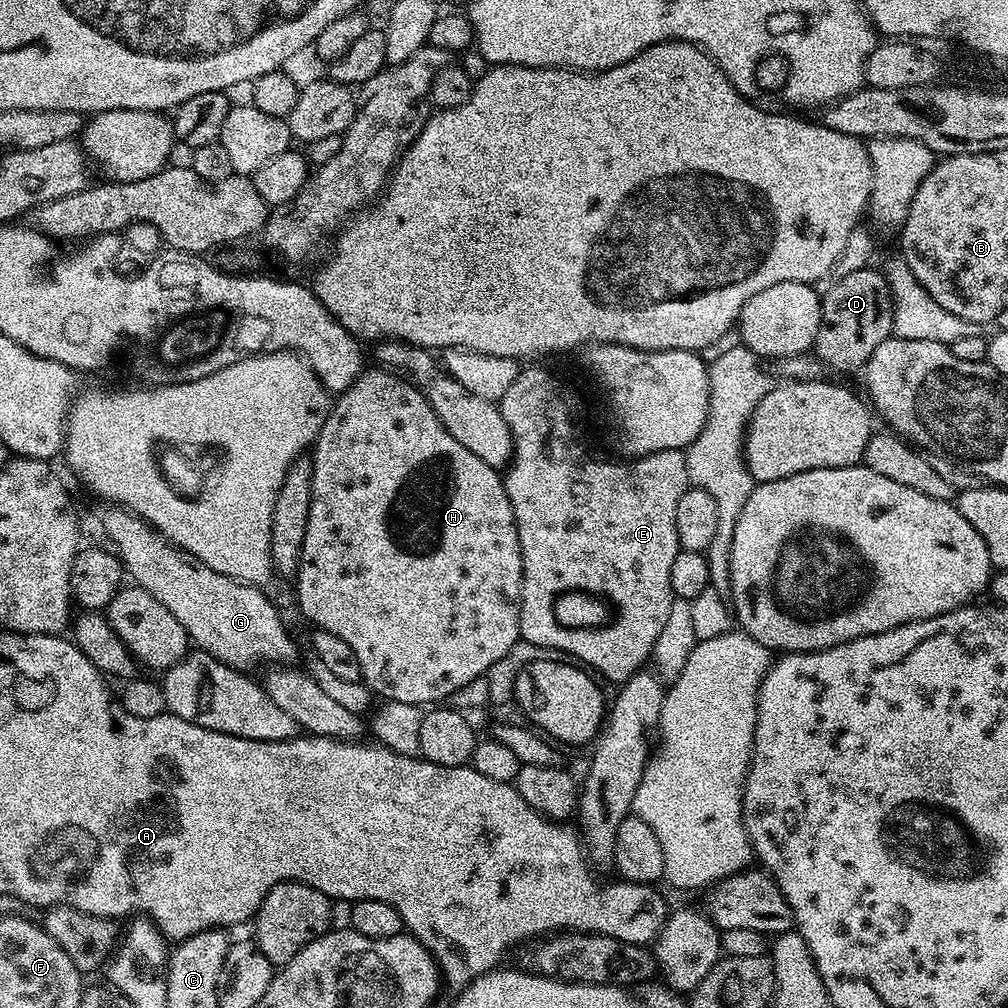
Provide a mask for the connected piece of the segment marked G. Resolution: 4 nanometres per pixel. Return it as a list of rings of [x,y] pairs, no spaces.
[[[104,506],[100,512],[100,524],[108,535],[107,543],[120,557],[120,563],[123,564],[131,583],[135,587],[146,590],[154,598],[158,598],[158,602],[162,602],[162,606],[166,606],[166,610],[170,610],[170,614],[174,614],[174,618],[182,622],[182,626],[188,631],[189,641],[197,649],[209,652],[215,660],[220,660],[226,666],[237,670],[252,670],[248,668],[254,667],[255,664],[284,666],[295,661],[292,659],[296,656],[296,644],[292,641],[292,636],[288,633],[279,610],[272,605],[271,598],[264,593],[267,591],[261,590],[255,584],[246,584],[243,580],[218,574],[218,570],[208,566],[197,556],[183,552],[178,545],[166,539],[142,517],[123,506]]]

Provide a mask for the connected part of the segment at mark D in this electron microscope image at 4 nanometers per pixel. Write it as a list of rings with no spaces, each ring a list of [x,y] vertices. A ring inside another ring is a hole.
[[[872,266],[855,270],[852,274],[839,278],[836,285],[823,293],[820,302],[820,329],[816,335],[814,355],[821,365],[833,368],[836,372],[856,372],[863,369],[865,362],[874,354],[878,345],[893,335],[892,326],[892,292],[883,271],[875,272]]]

